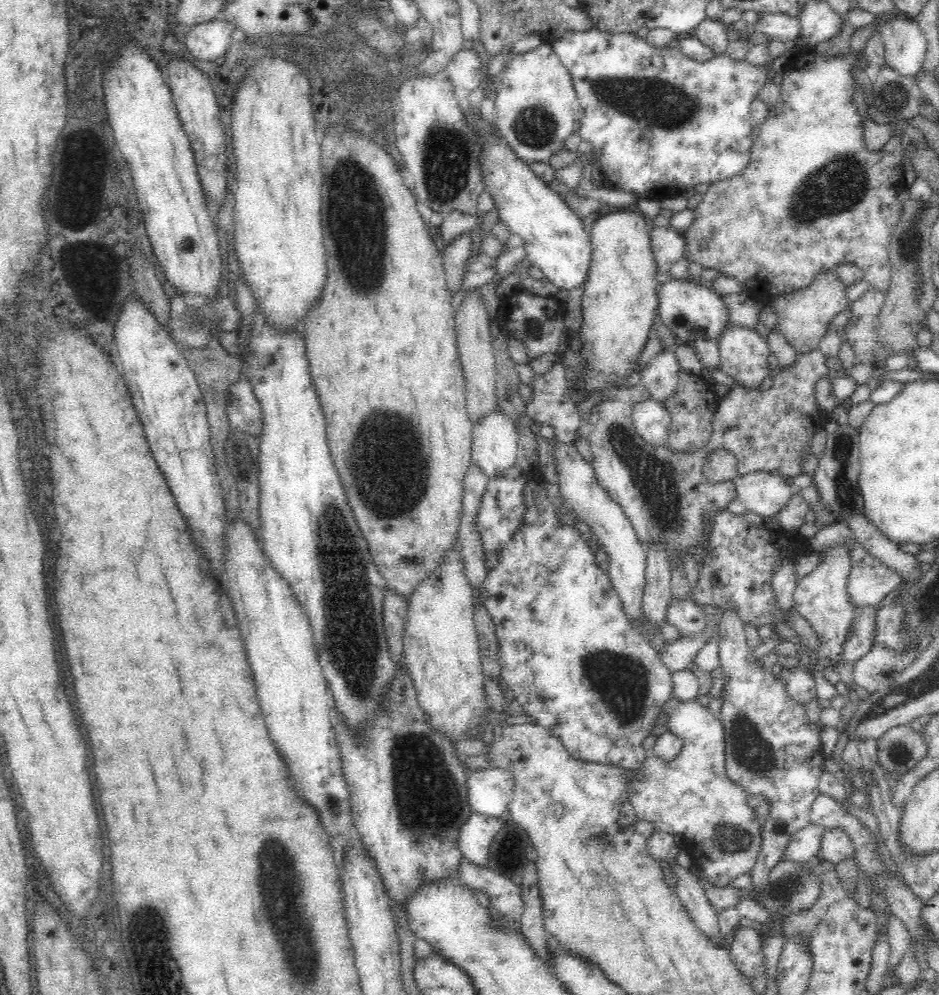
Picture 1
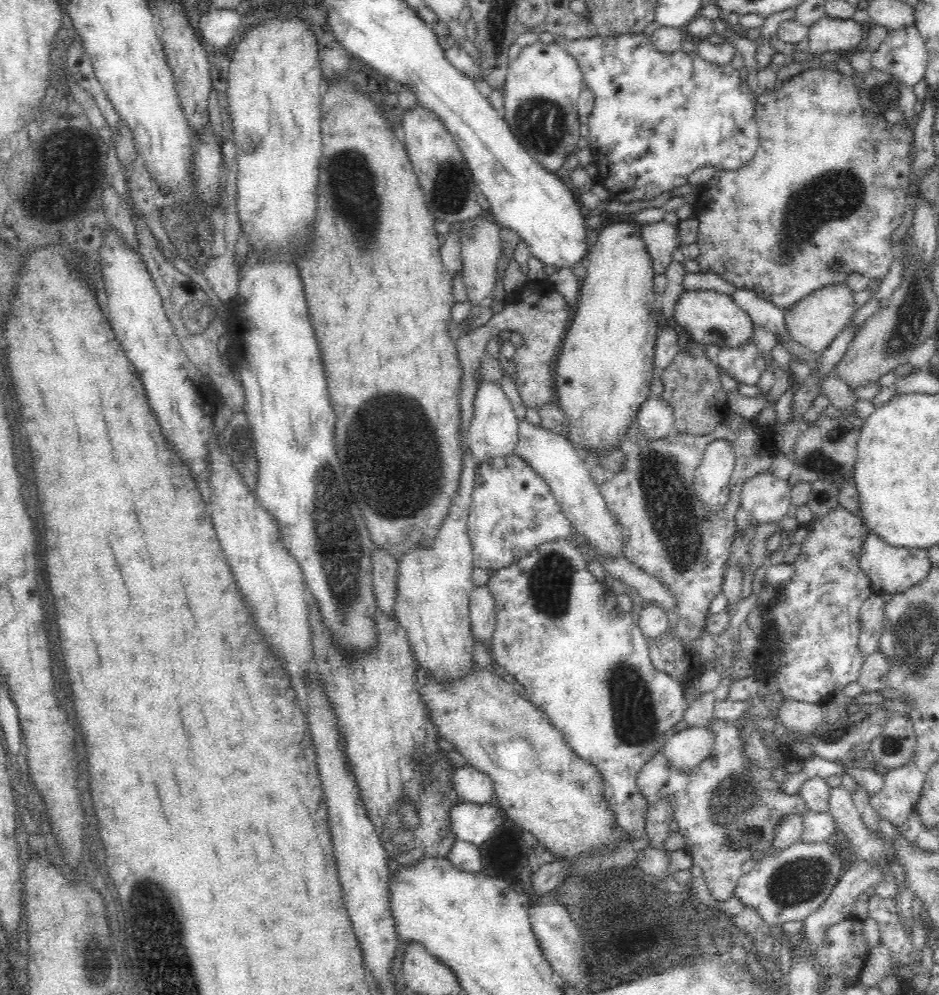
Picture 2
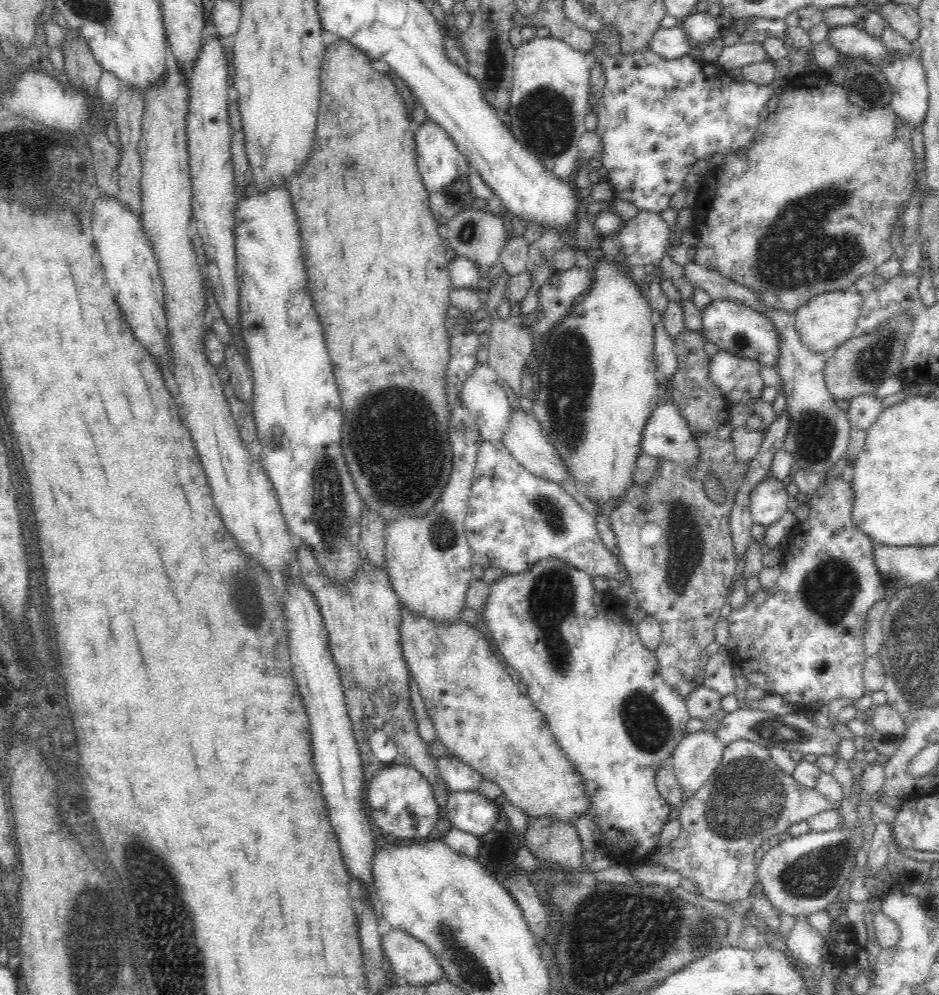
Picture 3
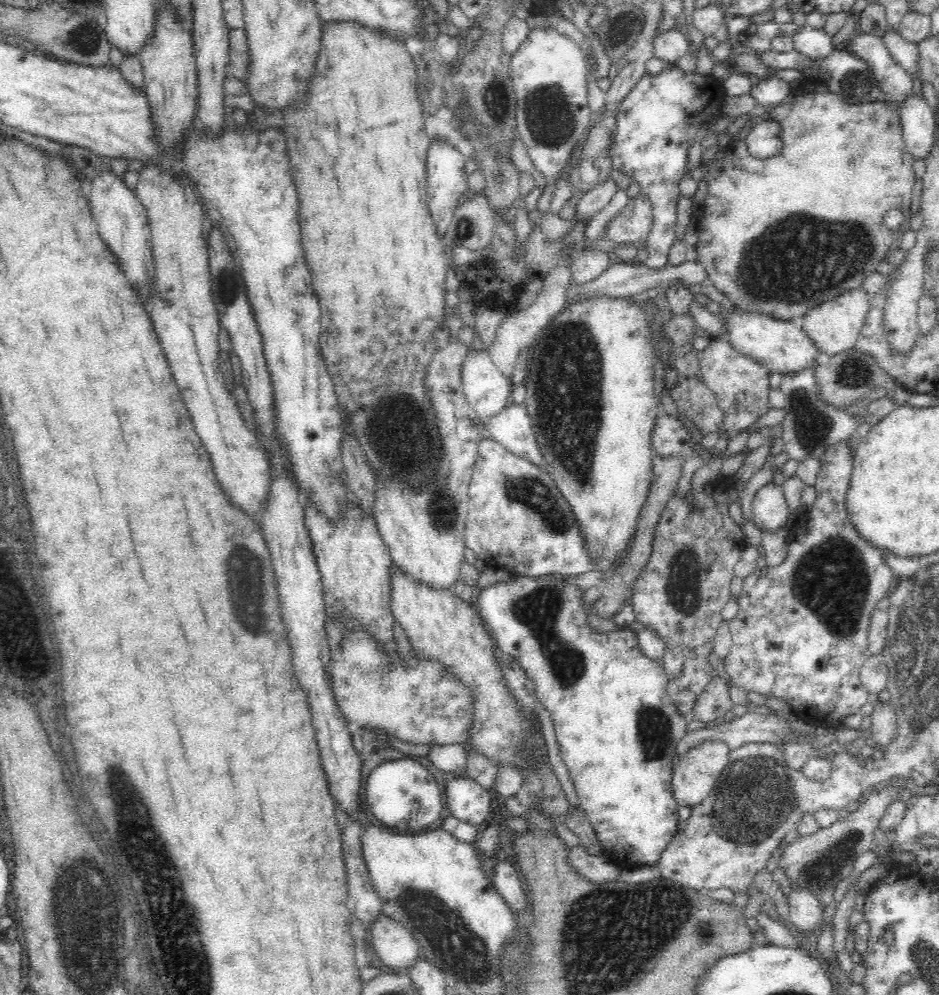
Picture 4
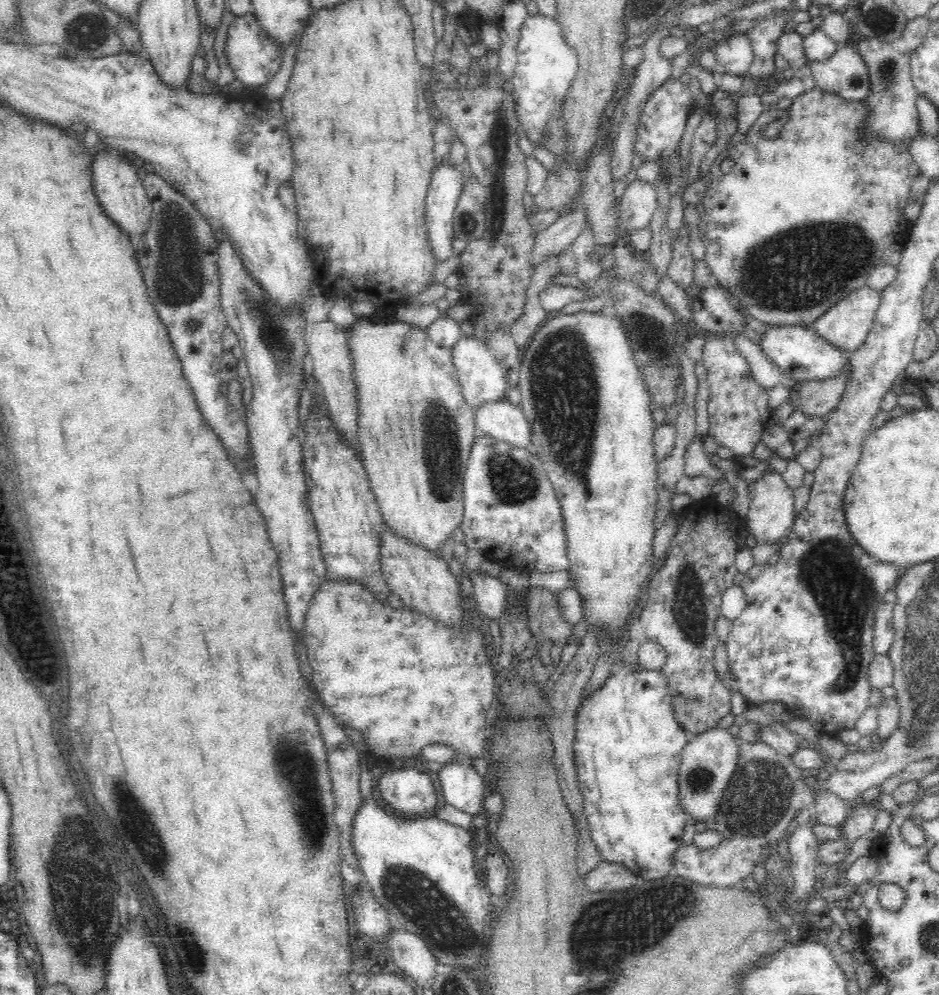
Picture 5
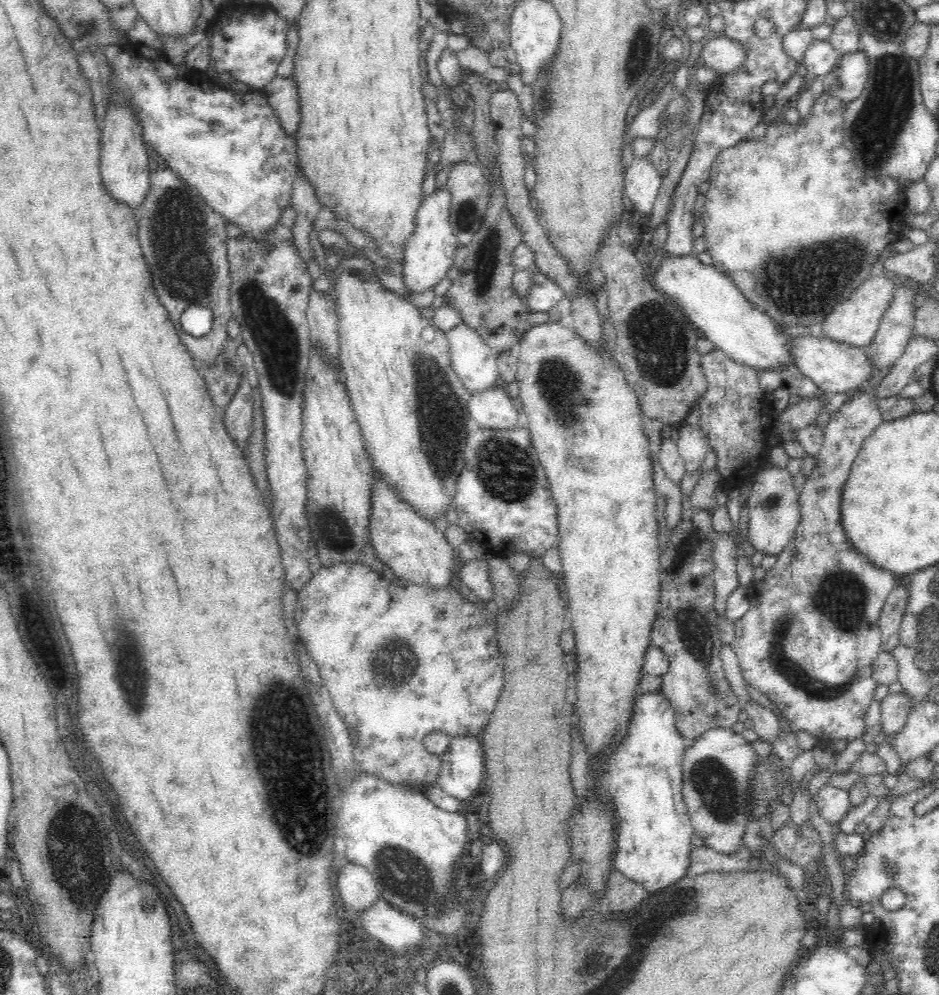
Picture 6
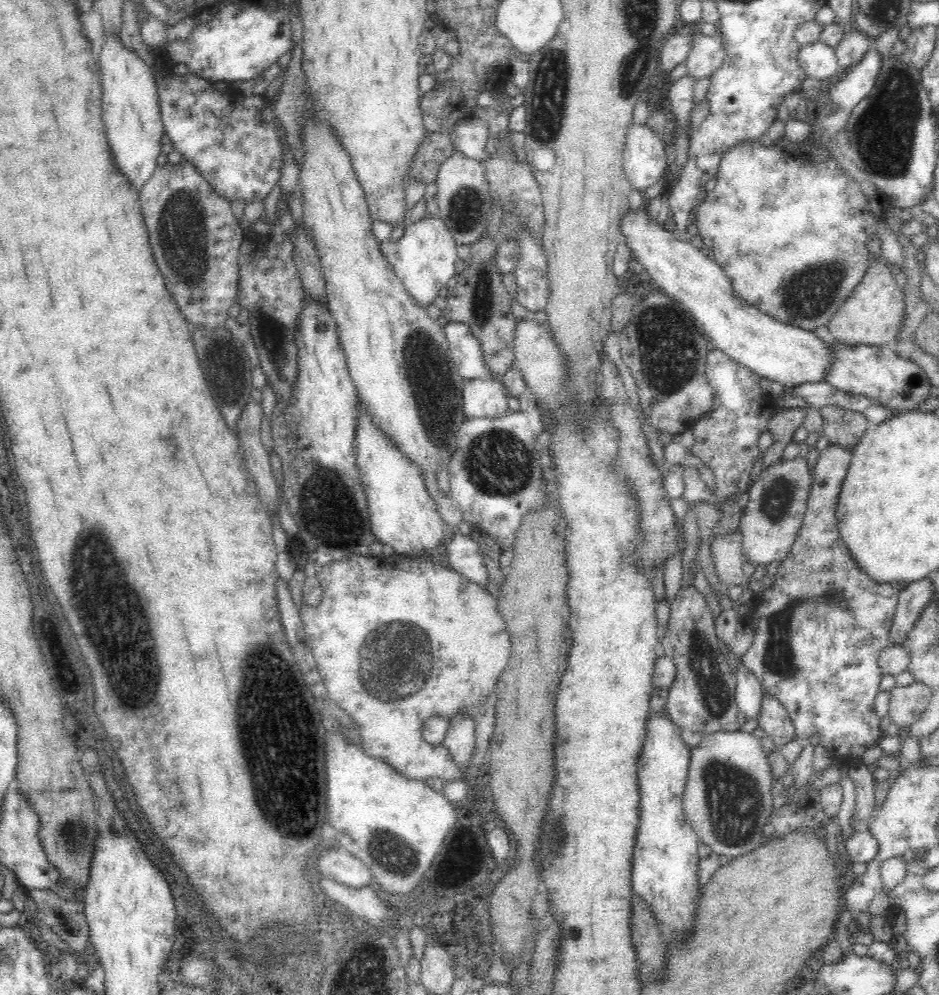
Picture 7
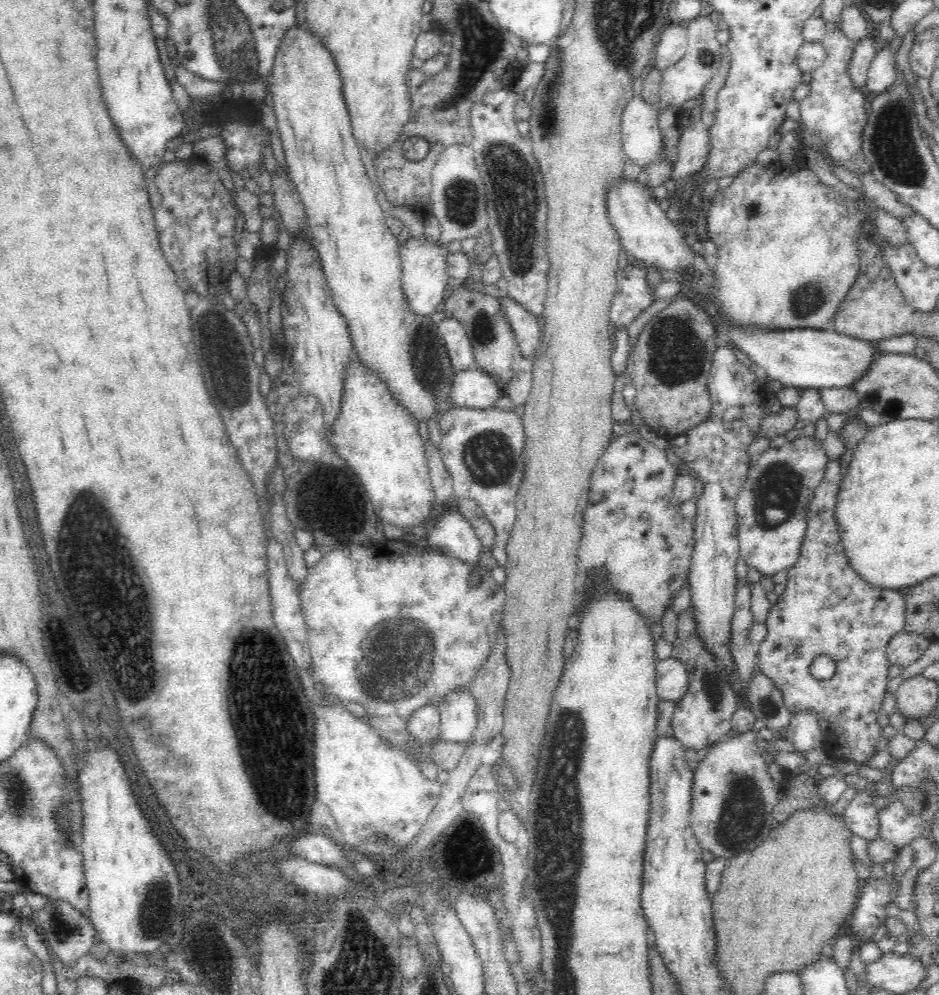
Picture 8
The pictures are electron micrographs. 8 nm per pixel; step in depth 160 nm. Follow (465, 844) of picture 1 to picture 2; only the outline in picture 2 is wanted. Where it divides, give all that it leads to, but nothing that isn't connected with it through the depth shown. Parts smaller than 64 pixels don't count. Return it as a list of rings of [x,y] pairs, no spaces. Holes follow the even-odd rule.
[[[460,800],[450,812],[450,820],[457,840],[476,847],[484,844],[502,824],[502,810],[490,803],[474,804]]]

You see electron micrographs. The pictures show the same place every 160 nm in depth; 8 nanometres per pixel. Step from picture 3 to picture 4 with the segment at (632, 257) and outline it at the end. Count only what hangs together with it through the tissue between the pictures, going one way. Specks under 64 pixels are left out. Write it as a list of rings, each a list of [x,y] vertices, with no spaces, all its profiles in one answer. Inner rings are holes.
[[[638,195],[629,200],[607,225],[606,238],[610,238],[612,242],[618,245],[632,243],[638,250],[644,248],[653,225],[653,206],[650,199]]]

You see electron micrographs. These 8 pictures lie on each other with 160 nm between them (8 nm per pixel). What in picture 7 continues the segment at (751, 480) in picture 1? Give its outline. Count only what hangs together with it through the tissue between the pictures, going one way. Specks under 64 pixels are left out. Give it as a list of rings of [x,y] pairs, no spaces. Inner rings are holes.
[[[796,456],[792,460],[781,459],[778,464],[763,468],[758,478],[750,484],[748,502],[741,516],[740,535],[741,558],[752,566],[768,566],[772,562],[781,562],[790,554],[800,533],[811,489],[814,472],[806,456]]]

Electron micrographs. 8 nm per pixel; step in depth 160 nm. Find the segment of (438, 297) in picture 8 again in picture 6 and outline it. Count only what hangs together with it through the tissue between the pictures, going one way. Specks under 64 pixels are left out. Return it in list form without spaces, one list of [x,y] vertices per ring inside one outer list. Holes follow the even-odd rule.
[[[447,185],[434,188],[432,194],[423,197],[417,210],[414,232],[405,244],[403,264],[403,281],[411,294],[425,292],[440,282],[450,267],[454,266],[456,248],[459,246],[457,236],[453,233],[450,216],[451,195]]]

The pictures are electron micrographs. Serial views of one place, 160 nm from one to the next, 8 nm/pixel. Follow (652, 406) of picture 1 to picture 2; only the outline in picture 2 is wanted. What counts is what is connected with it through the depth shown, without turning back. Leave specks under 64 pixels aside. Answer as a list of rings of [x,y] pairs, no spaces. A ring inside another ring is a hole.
[[[650,396],[638,406],[635,421],[648,439],[663,439],[673,432],[672,407],[658,397]]]

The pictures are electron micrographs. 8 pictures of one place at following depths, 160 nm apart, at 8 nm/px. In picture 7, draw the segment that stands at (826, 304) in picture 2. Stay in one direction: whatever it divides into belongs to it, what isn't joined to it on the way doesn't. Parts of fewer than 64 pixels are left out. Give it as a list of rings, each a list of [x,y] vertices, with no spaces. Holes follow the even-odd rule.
[[[881,256],[869,258],[870,266],[852,294],[834,313],[828,326],[835,340],[840,344],[866,346],[893,345],[898,338],[904,320],[904,294],[898,286],[895,268]]]

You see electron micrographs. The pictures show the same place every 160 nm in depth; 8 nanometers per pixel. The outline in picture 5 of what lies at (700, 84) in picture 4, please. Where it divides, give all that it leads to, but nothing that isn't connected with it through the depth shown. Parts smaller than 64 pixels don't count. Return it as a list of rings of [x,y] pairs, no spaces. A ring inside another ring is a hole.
[[[668,76],[644,102],[642,113],[638,116],[636,126],[636,140],[634,140],[634,154],[637,154],[643,162],[654,161],[660,168],[657,183],[672,183],[675,178],[670,168],[674,159],[678,158],[680,139],[687,125],[691,114],[695,111],[695,103],[692,92],[687,84],[682,83],[678,78]]]

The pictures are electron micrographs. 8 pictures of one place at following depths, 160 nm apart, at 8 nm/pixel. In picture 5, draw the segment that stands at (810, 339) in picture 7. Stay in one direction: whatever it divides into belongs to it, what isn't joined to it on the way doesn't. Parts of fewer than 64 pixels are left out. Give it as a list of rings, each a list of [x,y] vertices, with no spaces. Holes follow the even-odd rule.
[[[696,288],[690,292],[691,311],[694,314],[696,324],[704,330],[714,330],[718,334],[724,336],[724,332],[744,332],[744,320],[746,316],[740,314],[738,310],[734,310],[734,306],[730,304],[730,294],[726,288],[708,288],[704,292],[698,292]]]

